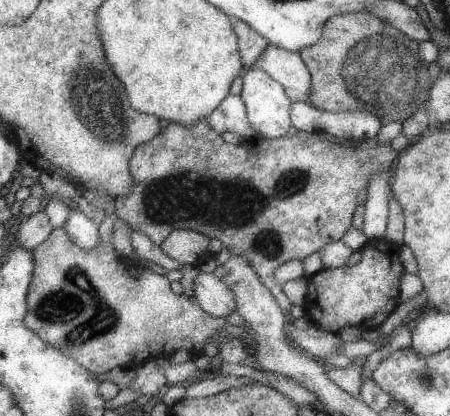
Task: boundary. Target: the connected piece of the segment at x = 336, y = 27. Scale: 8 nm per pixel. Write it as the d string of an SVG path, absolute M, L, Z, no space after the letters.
M353 11L330 17L322 28L322 34L316 44L298 50L312 75L312 94L308 103L314 108L332 114L367 110L376 114L384 126L394 121L402 123L415 113L419 106L427 104L428 74L426 64L420 58L419 42L408 38L408 35L392 23L376 14Z

